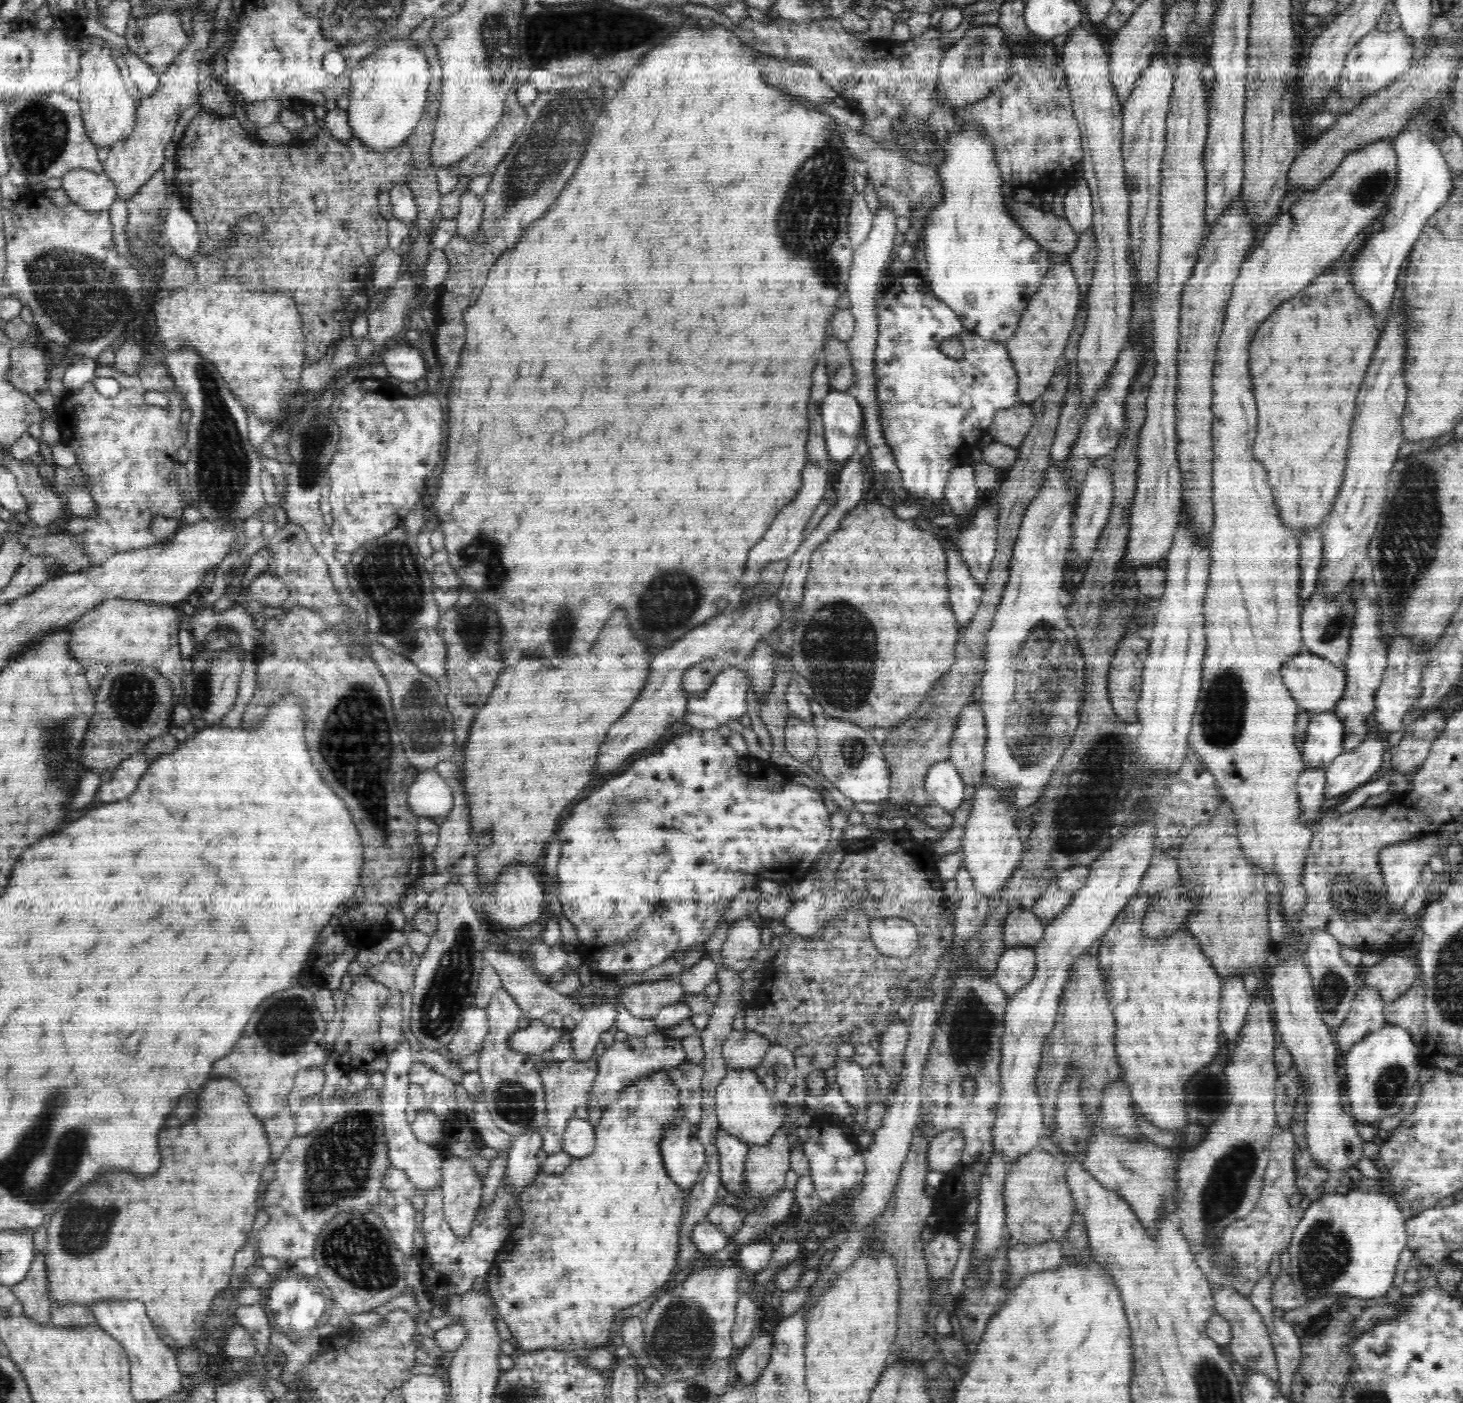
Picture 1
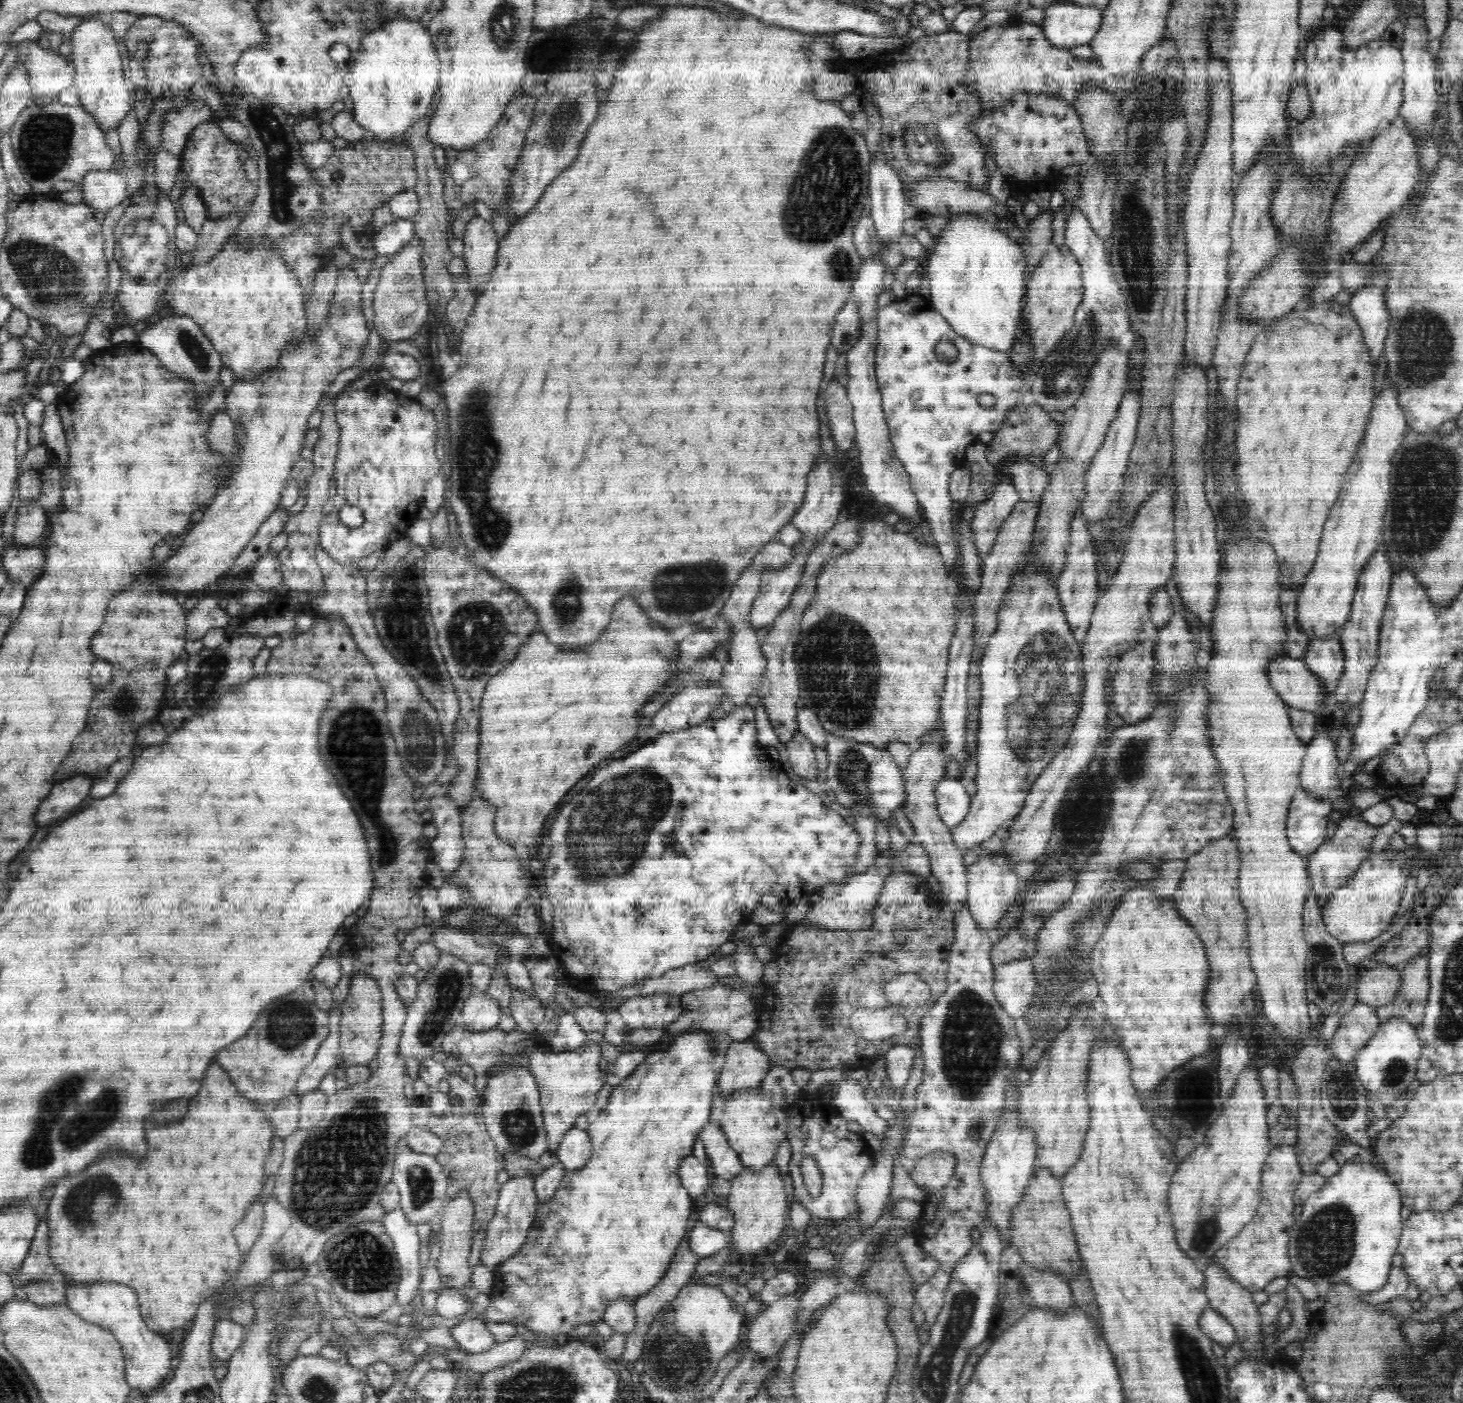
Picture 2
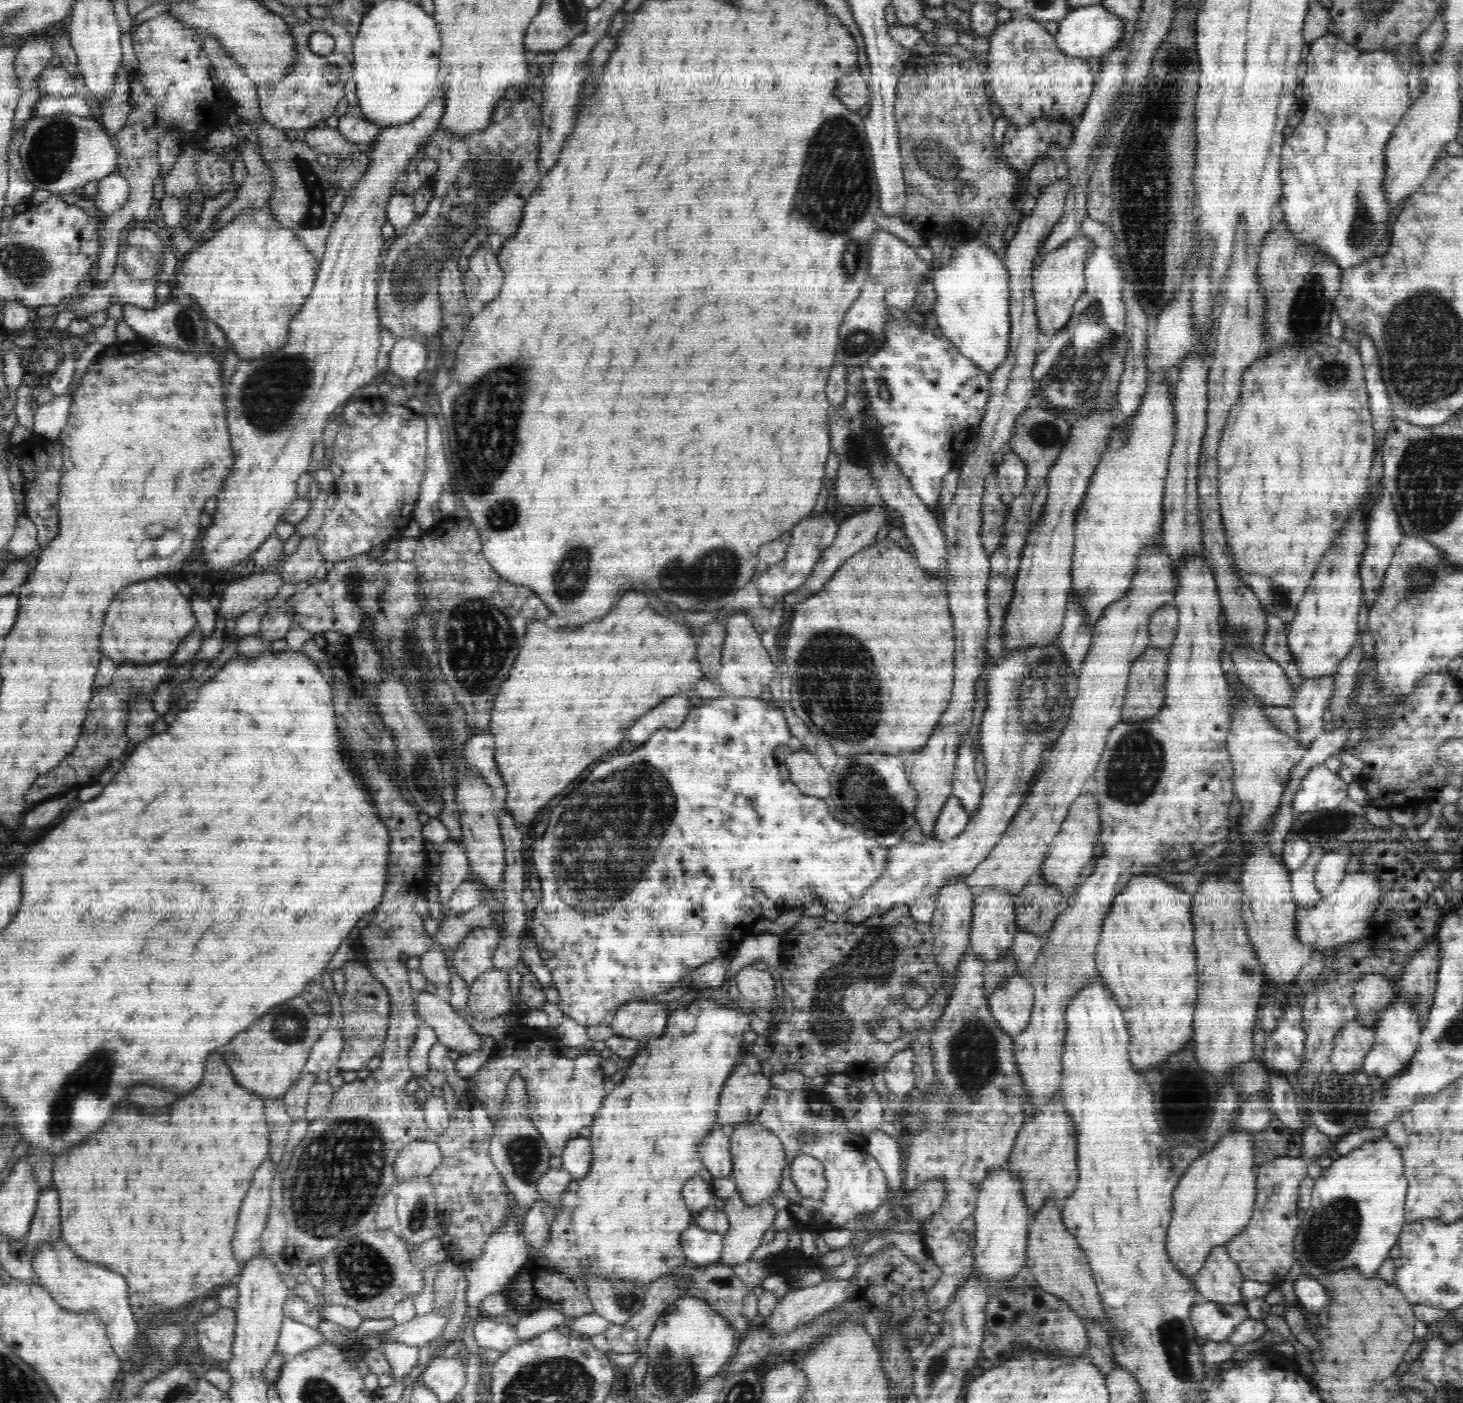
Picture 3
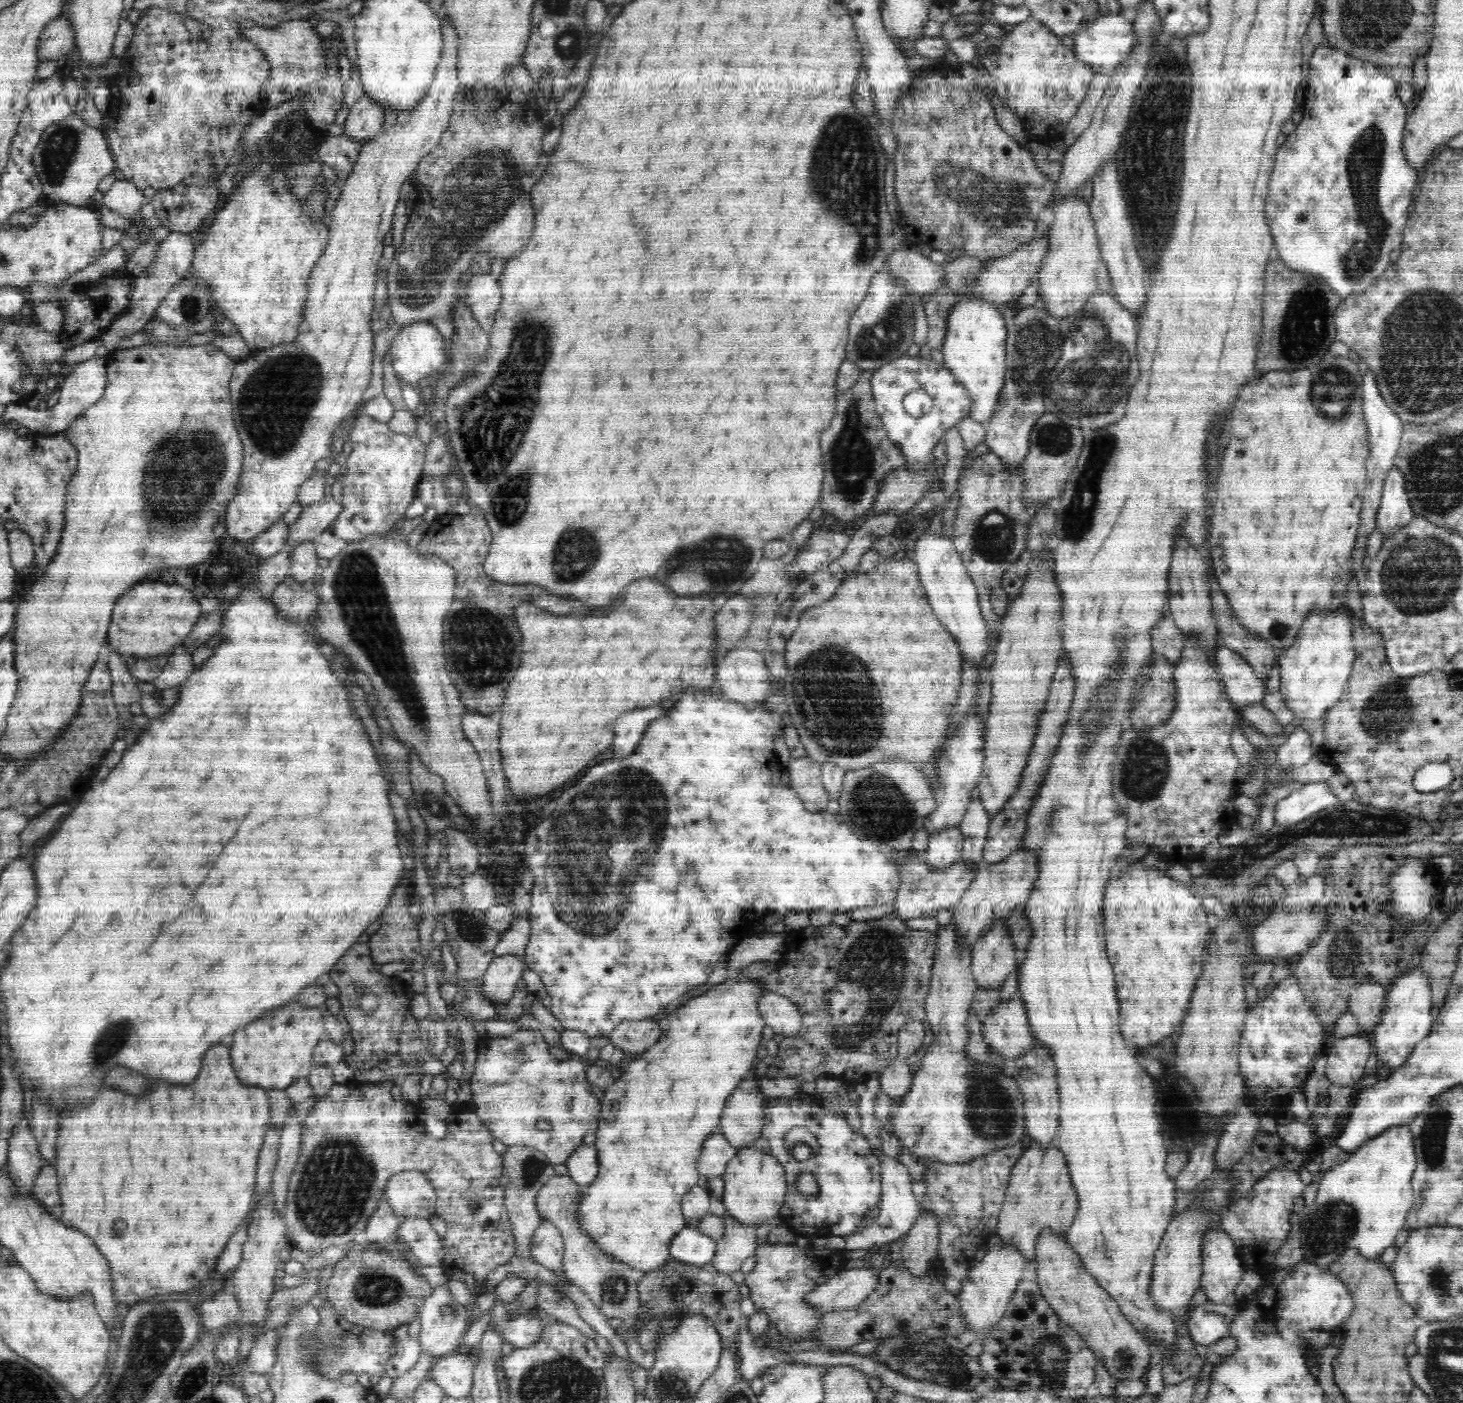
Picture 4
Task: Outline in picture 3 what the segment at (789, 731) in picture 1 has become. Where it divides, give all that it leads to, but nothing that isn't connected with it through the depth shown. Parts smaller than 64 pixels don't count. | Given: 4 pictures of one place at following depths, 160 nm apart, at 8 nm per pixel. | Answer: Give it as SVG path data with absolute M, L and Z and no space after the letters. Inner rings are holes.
M803 748L792 752L786 758L785 766L790 773L789 782L792 782L802 795L814 795L822 799L830 796L830 774L819 763L817 755Z

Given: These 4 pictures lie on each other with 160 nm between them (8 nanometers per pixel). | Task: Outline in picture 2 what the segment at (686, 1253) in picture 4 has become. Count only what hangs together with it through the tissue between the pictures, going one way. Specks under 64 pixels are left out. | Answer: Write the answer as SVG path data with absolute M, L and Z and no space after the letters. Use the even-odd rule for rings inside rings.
M696 1222L689 1232L689 1247L696 1256L704 1259L724 1248L729 1242L729 1235L729 1232Z

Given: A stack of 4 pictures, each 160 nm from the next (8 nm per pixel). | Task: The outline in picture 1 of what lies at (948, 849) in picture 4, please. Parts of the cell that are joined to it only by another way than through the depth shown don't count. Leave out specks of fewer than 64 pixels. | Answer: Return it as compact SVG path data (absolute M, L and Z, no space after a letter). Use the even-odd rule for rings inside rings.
M937 761L925 777L925 792L933 804L946 812L954 812L964 802L964 788L960 773L948 761Z

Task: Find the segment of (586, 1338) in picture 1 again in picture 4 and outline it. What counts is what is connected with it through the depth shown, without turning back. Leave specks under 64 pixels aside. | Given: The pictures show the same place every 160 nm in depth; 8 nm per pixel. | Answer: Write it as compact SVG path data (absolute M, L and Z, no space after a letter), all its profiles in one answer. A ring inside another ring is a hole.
M740 971L729 972L723 983L699 990L673 1006L668 1015L658 1021L661 1027L658 1042L622 1067L621 1076L605 1090L601 1100L602 1120L599 1120L595 1144L600 1174L596 1182L587 1187L578 1219L600 1249L643 1274L652 1273L671 1260L670 1241L686 1227L681 1212L682 1198L700 1180L696 1160L702 1144L718 1131L726 1098L746 1074L752 1074L763 1052L760 1040L765 1022L758 1010L762 985L758 979L745 980L738 974Z

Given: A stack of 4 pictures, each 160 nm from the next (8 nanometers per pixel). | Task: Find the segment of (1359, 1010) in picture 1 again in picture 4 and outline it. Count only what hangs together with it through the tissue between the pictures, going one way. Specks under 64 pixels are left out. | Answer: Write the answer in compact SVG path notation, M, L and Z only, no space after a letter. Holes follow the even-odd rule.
M1364 1034L1342 1037L1334 1040L1330 1046L1322 1069L1332 1084L1359 1087L1365 1076L1366 1062L1372 1052L1372 1042Z

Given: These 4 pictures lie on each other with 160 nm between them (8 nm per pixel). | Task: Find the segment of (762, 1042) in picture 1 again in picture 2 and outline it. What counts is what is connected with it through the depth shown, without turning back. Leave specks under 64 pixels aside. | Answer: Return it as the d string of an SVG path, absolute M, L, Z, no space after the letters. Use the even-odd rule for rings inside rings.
M752 1040L732 1042L722 1059L719 1079L717 1080L721 1099L726 1102L726 1098L730 1098L734 1090L744 1090L747 1087L761 1088L762 1080L764 1080L768 1070L769 1058L756 1043L752 1042Z

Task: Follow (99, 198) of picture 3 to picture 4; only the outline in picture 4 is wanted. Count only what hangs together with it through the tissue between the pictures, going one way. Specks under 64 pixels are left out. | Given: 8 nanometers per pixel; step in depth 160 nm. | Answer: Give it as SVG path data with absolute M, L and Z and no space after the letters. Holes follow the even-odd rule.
M119 177L110 190L104 193L102 206L131 220L147 204L146 199L143 192L132 182Z

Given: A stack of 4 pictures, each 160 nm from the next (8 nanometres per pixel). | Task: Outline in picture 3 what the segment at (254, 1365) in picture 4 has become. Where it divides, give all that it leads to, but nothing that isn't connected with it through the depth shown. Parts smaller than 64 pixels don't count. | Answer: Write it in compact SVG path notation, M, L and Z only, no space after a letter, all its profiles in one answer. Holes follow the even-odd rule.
M284 1317L279 1332L276 1352L287 1361L317 1344L327 1340L317 1328L302 1324L292 1318Z

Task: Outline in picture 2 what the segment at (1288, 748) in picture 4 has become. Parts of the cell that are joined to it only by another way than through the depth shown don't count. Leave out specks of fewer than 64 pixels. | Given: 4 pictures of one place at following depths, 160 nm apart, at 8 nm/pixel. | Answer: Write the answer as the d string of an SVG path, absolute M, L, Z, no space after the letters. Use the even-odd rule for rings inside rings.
M1340 633L1326 638L1312 638L1305 655L1306 666L1325 684L1325 692L1332 696L1345 670Z

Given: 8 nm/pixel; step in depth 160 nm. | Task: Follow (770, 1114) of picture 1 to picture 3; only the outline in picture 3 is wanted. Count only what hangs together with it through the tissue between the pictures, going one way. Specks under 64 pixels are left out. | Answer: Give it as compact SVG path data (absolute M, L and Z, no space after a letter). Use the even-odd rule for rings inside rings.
M758 1121L739 1124L730 1131L730 1136L734 1162L730 1177L736 1184L740 1199L744 1199L750 1207L759 1206L772 1199L781 1186L786 1162L784 1146L774 1132L766 1130Z

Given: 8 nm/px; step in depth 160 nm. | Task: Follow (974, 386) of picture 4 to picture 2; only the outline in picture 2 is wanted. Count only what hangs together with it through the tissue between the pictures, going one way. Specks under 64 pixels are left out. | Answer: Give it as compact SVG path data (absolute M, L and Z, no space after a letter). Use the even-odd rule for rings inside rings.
M960 213L960 216L950 215L952 222L940 234L938 244L934 248L936 254L930 254L926 266L932 290L931 304L950 323L956 334L992 350L1009 351L1019 334L1026 283L1030 278L1024 248L1020 250L1020 246L1012 242L1006 234L996 230L994 222L990 220L974 220L968 213Z

